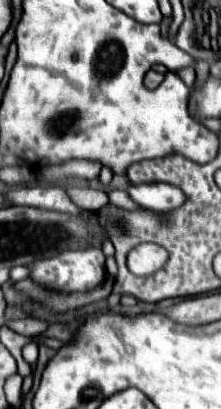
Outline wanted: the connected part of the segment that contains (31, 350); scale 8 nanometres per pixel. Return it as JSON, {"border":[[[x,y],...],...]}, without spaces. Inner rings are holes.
{"border":[[[34,341],[26,344],[22,349],[22,356],[29,365],[33,365],[34,363],[36,363],[38,354],[39,347],[38,344]]]}

